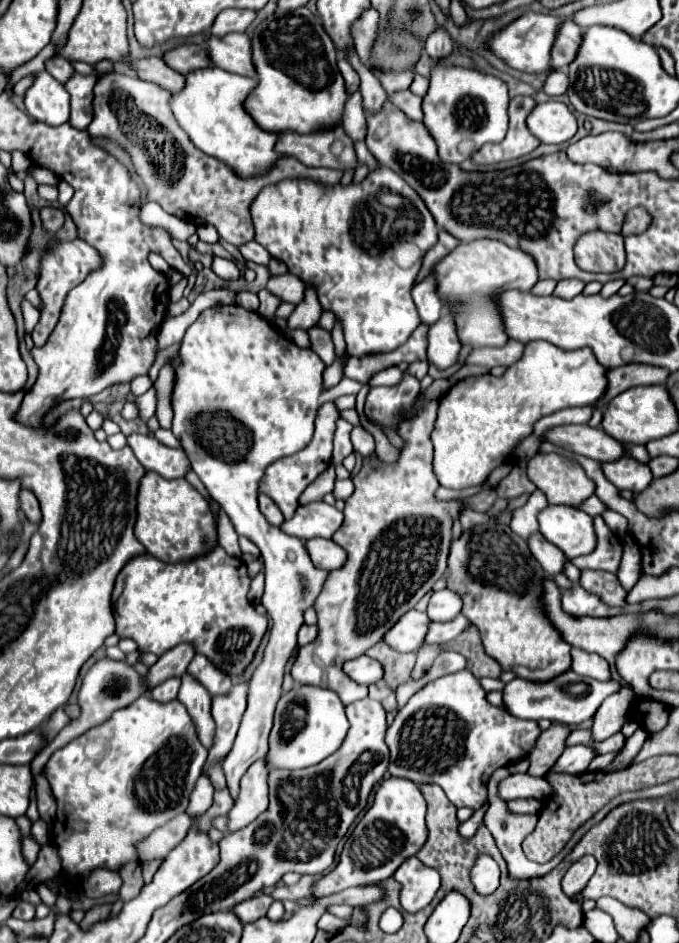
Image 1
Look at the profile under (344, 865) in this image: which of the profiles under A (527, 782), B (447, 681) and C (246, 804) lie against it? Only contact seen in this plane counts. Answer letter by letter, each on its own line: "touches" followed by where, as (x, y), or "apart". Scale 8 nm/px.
A: apart
B: touches (405, 779)
C: apart

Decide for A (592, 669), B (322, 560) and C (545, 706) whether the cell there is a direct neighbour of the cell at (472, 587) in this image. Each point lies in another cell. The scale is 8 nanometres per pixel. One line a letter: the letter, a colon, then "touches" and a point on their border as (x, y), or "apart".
A: touches (571, 657)
B: apart
C: touches (543, 680)

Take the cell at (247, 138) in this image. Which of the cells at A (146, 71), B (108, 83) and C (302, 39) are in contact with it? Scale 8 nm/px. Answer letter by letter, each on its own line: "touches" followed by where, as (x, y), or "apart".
A: touches (183, 86)
B: touches (212, 155)
C: touches (253, 117)

